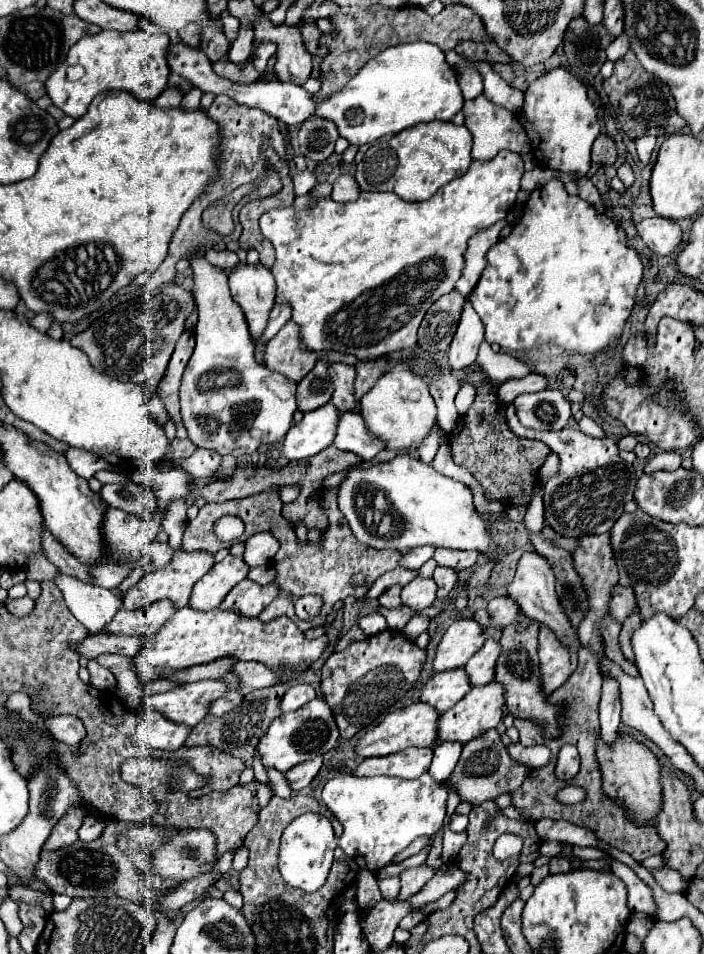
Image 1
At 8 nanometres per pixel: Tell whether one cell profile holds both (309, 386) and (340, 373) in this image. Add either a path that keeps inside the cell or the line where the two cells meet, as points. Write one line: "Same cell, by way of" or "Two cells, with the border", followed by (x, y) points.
Two cells, with the border (331, 401), (333, 385), (330, 383), (328, 363), (330, 361), (344, 362), (355, 367)

